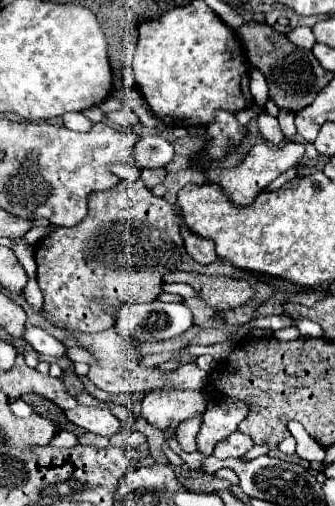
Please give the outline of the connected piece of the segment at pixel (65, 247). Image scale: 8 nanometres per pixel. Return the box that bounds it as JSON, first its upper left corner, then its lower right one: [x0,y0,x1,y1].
[35,181,297,333]

